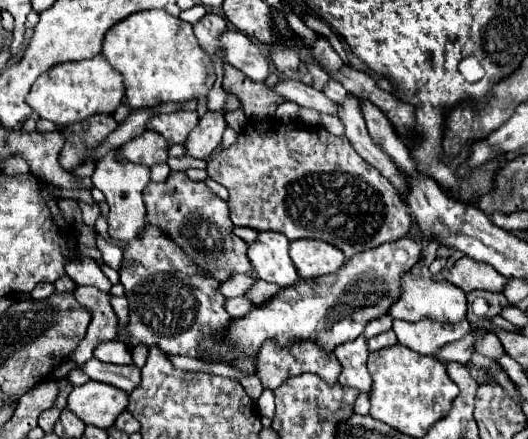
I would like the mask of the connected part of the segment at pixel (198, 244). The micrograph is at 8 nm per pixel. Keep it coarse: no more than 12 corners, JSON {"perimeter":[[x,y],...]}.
{"perimeter":[[185,171],[149,183],[147,221],[217,281],[255,277],[229,207]]}

